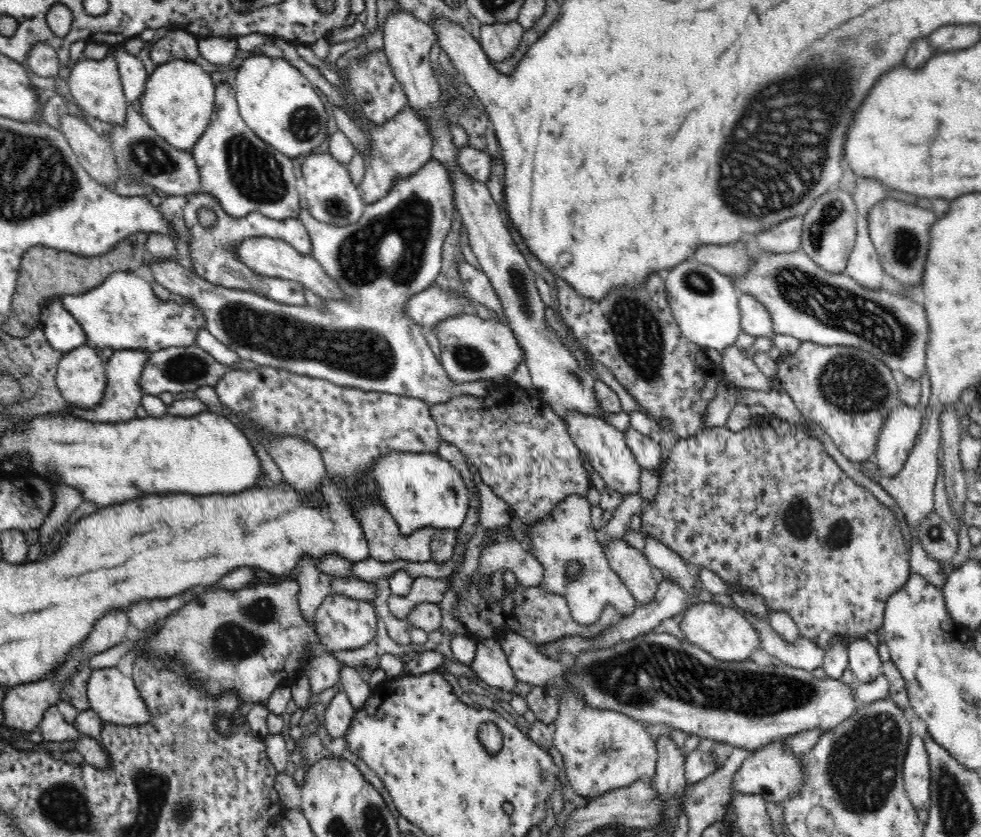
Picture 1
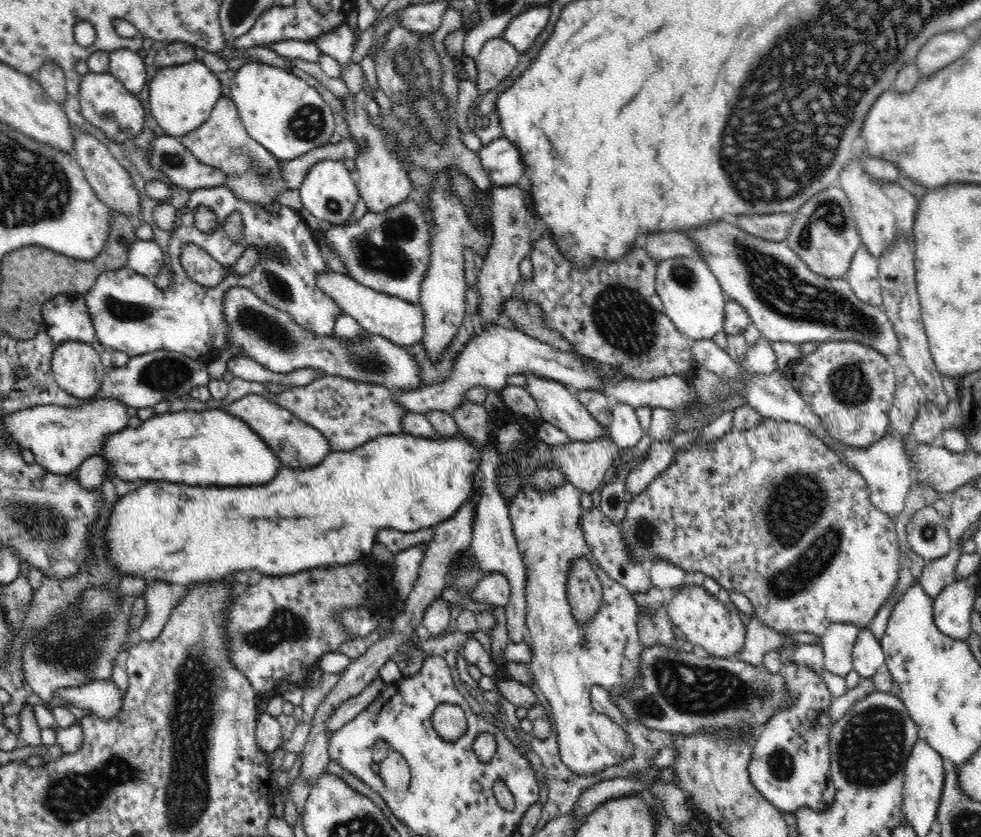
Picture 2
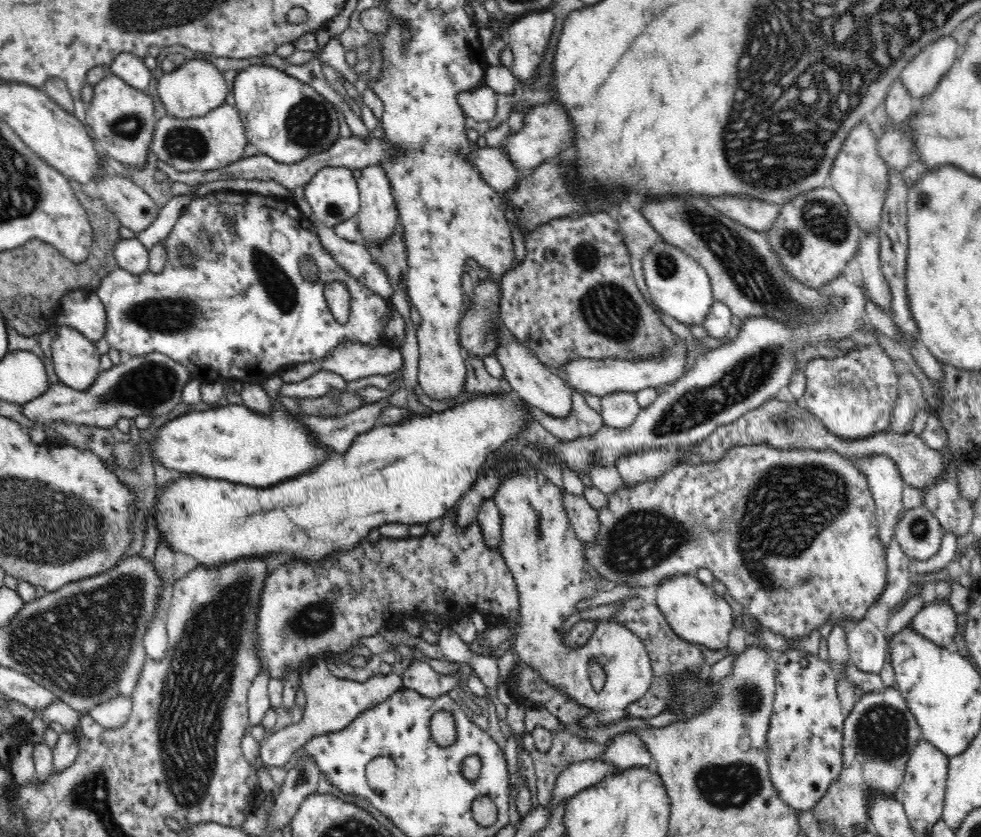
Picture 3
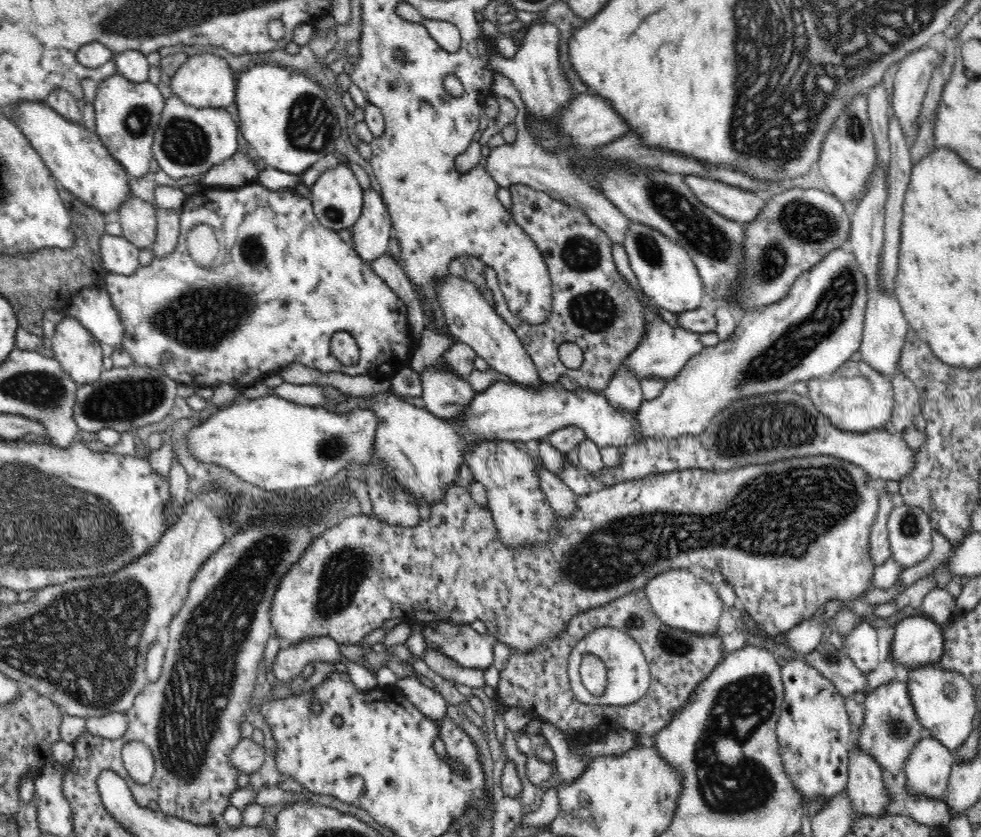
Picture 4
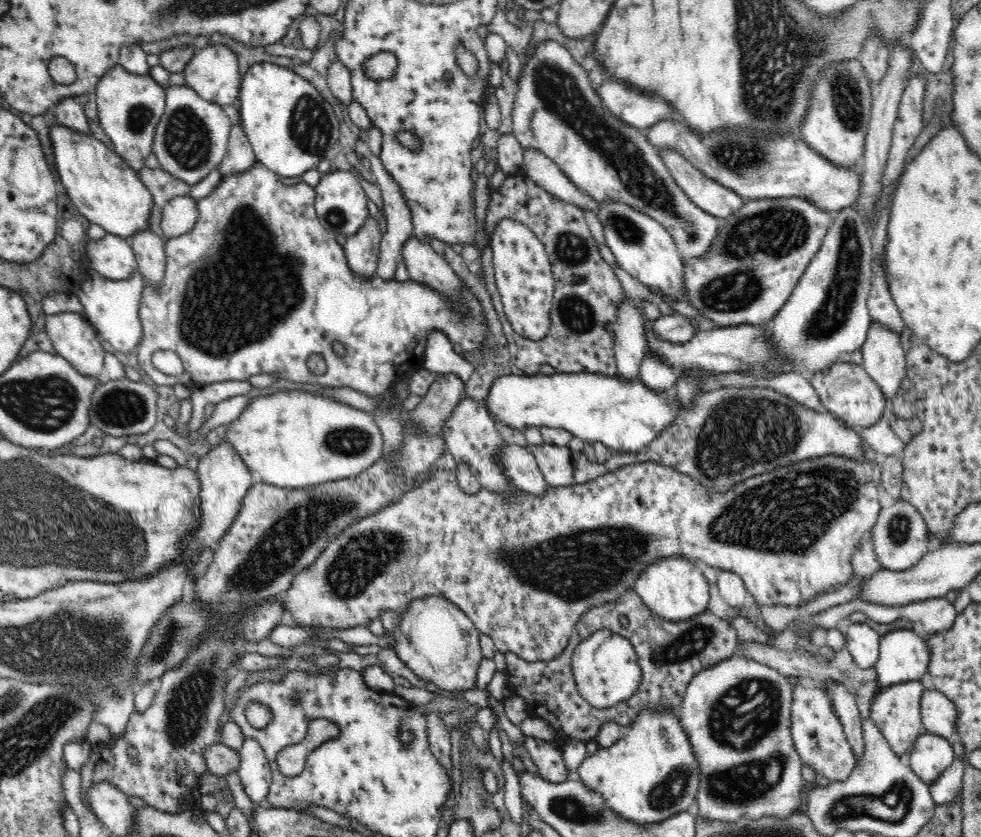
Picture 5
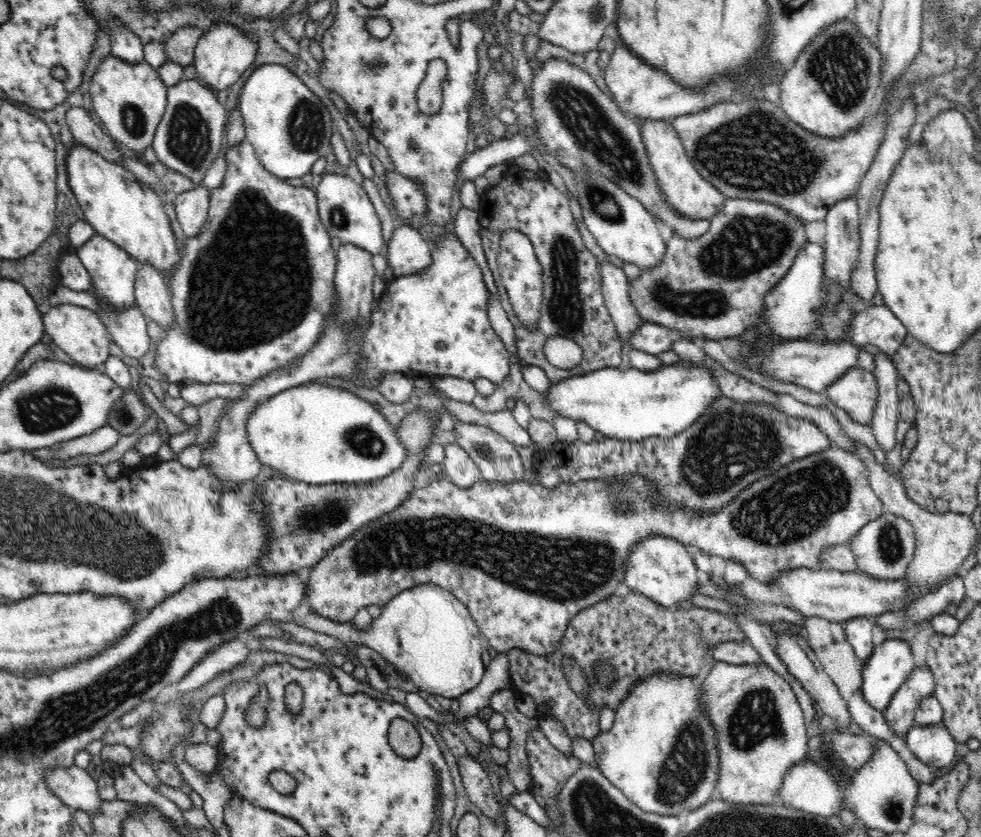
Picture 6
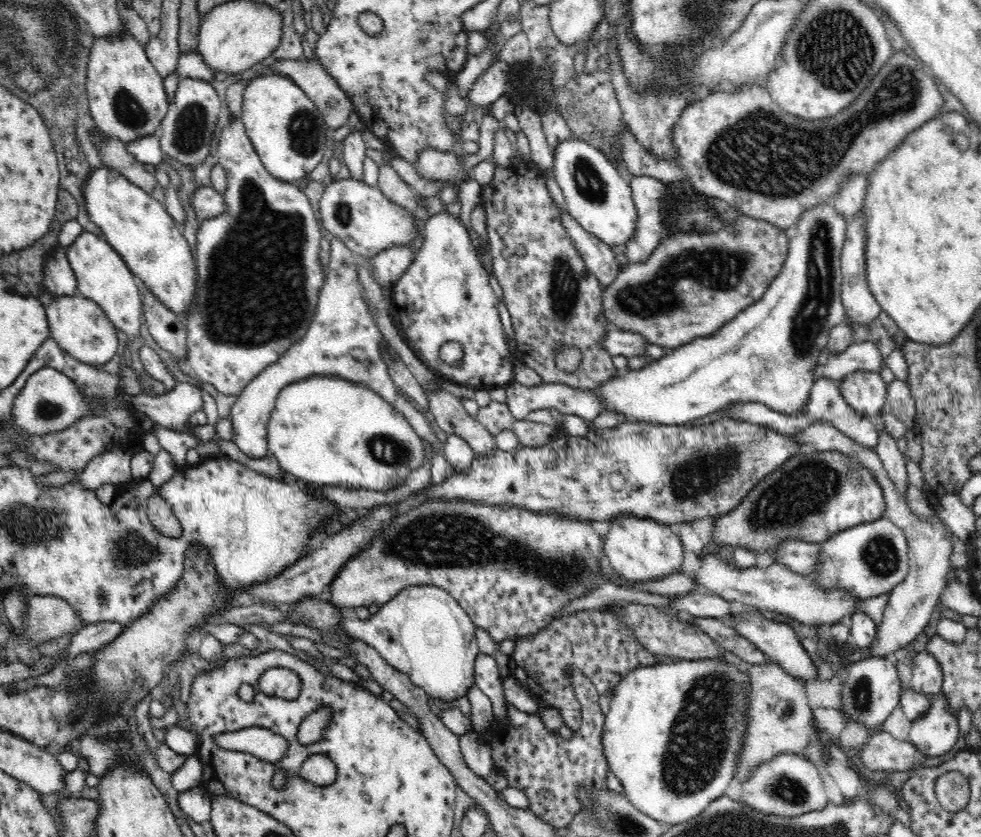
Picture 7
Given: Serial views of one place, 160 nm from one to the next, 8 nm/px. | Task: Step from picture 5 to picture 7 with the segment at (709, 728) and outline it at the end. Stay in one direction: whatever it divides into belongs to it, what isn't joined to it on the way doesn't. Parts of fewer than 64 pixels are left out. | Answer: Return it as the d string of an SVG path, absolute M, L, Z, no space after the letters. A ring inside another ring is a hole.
M768 661L751 665L747 670L752 686L748 734L740 753L740 764L735 771L736 780L744 780L753 767L771 760L780 752L800 755L813 736L813 712L805 694L806 680L788 674L778 663Z

